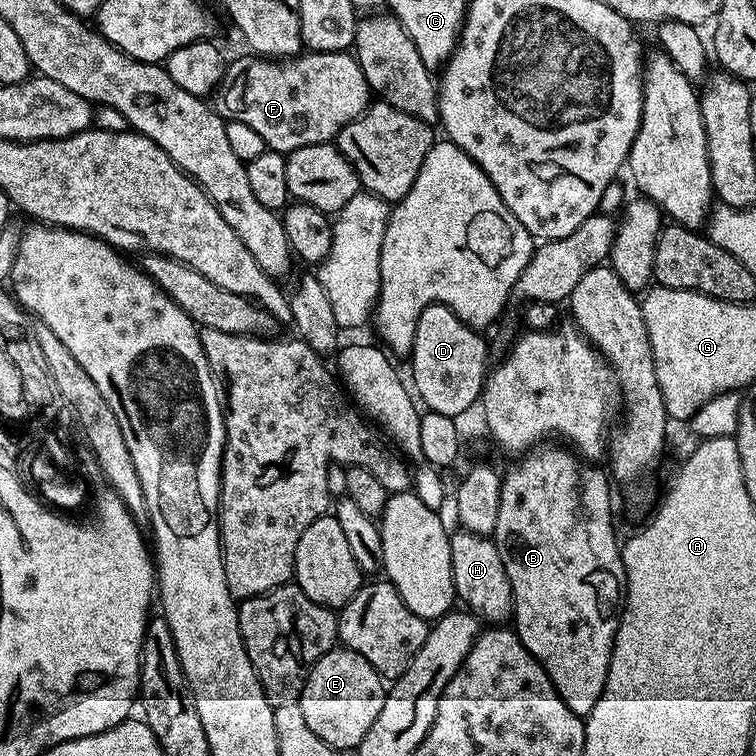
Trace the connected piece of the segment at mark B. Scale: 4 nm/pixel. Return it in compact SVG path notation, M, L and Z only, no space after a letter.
M551 444L541 445L533 449L510 472L504 472L500 482L500 501L498 502L498 526L494 533L494 543L498 554L502 554L502 566L506 566L506 578L510 578L512 587L512 615L514 617L514 631L516 636L530 650L530 654L544 667L552 685L558 690L562 702L574 714L587 718L594 710L594 702L602 698L602 690L606 686L606 678L610 670L610 658L616 631L620 625L620 614L624 607L624 593L628 587L626 570L620 557L621 541L616 541L616 528L612 525L612 488L609 477L604 476L575 453L556 450Z

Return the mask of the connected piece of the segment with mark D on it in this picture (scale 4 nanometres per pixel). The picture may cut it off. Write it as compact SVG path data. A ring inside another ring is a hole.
M431 304L422 310L414 330L414 346L410 357L410 373L427 411L460 418L467 408L477 407L484 382L490 371L488 344L477 329L466 326L454 310L441 304Z

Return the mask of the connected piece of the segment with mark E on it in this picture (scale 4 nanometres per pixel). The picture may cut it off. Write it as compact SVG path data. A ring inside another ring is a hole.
M337 646L327 652L310 670L299 698L300 709L306 723L322 742L337 750L354 750L366 738L370 726L374 726L374 718L382 711L386 695L386 681L379 676L362 658L362 654L354 654L354 650Z

